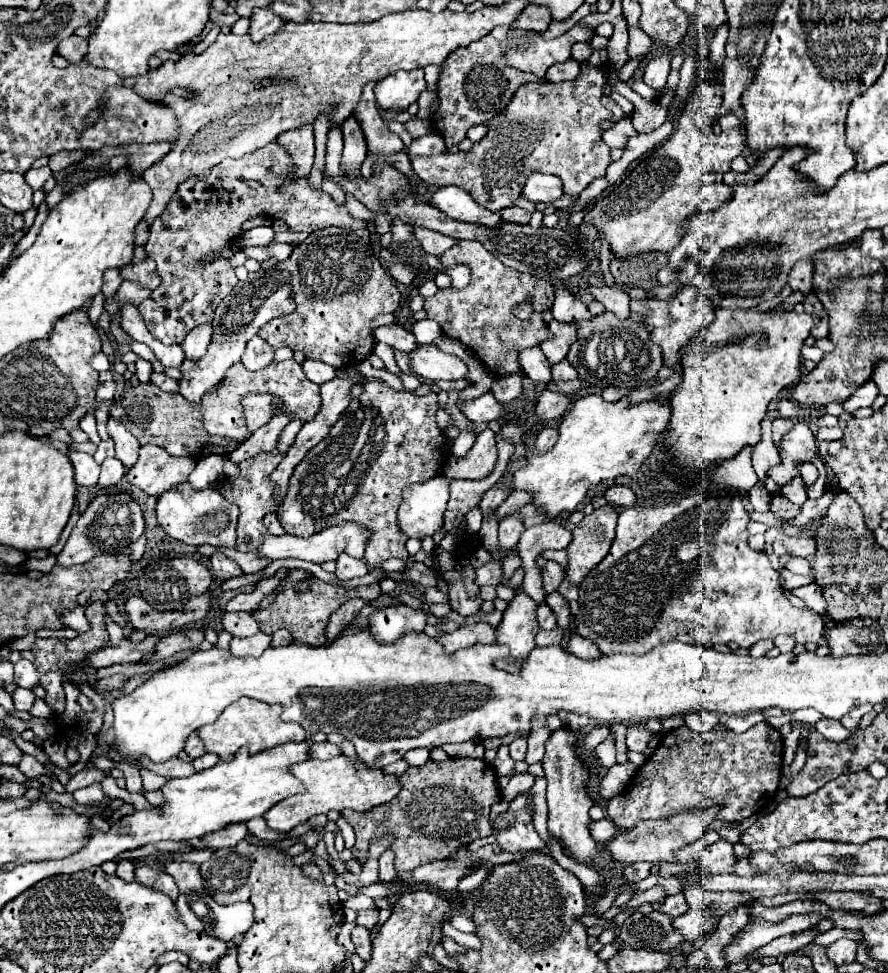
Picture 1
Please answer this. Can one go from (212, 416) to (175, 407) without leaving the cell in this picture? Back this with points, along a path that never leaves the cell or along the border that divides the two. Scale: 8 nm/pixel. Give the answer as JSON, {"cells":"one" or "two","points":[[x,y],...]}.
{"cells":"two","points":[[199,403],[200,410],[202,413],[201,423],[204,432],[210,433],[211,435],[224,437],[225,439],[236,441],[236,444],[240,444]]}

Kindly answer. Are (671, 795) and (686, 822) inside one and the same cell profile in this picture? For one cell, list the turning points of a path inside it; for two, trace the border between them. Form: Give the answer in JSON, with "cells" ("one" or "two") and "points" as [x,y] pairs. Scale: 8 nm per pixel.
{"cells":"two","points":[[619,831],[634,829],[638,822],[644,820],[669,820],[671,817],[684,812],[718,806],[716,819]]}

